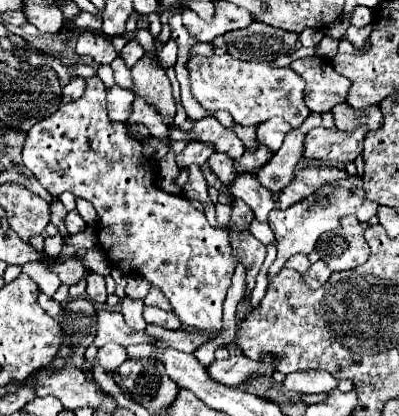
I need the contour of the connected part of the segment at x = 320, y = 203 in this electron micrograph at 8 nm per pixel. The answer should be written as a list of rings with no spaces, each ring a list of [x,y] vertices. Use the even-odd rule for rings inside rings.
[[[355,175],[355,177],[347,177],[347,179],[341,179],[337,183],[331,183],[331,185],[325,185],[321,189],[317,189],[317,193],[313,193],[311,197],[291,205],[285,211],[283,209],[273,209],[269,213],[267,223],[273,229],[275,239],[277,239],[277,259],[269,269],[269,279],[283,269],[283,265],[289,257],[293,257],[297,253],[309,255],[315,249],[315,243],[317,243],[319,235],[335,229],[343,215],[355,215],[359,219],[359,223],[367,223],[367,219],[375,215],[377,207],[379,207],[377,203],[373,203],[365,197],[363,183]]]

